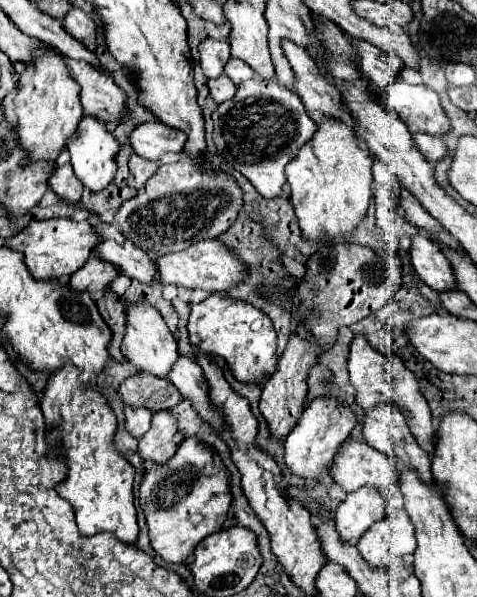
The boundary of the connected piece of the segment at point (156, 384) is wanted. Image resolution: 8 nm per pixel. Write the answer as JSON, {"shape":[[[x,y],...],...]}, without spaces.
{"shape":[[[136,373],[124,379],[118,387],[124,407],[146,407],[150,413],[164,411],[182,401],[178,389],[160,377]]]}

